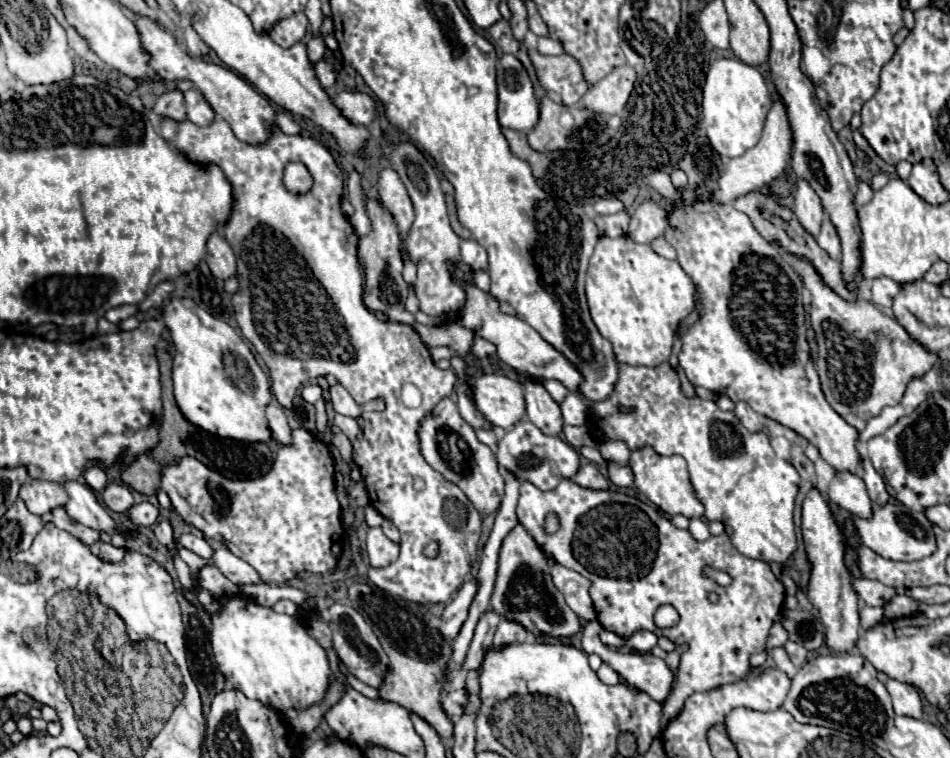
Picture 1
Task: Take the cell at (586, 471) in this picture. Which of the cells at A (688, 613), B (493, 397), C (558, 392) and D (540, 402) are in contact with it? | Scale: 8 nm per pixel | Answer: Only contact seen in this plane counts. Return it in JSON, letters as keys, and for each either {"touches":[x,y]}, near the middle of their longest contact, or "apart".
{"A":{"touches":[589,487]},"B":"apart","C":"apart","D":"apart"}

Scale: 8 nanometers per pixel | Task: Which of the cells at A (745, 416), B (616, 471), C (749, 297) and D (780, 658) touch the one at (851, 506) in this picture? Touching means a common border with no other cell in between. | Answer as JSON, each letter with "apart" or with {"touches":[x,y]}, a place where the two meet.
{"A":"apart","B":"apart","C":{"touches":[848,472]},"D":"apart"}

